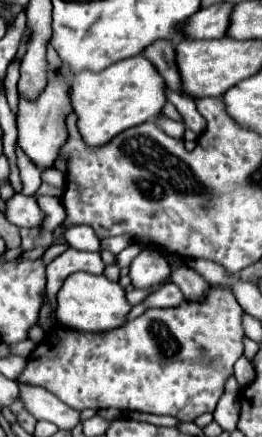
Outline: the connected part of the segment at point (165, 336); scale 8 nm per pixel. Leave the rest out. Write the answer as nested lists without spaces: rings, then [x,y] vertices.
[[[67,249],[63,255],[55,257],[49,265],[47,265],[47,297],[49,297],[49,305],[51,305],[51,319],[55,321],[55,327],[45,335],[45,339],[33,349],[33,353],[29,355],[27,359],[27,367],[25,371],[19,375],[17,383],[23,383],[23,385],[35,385],[35,387],[45,387],[47,391],[51,391],[53,395],[57,395],[63,403],[67,403],[69,407],[77,409],[77,411],[83,411],[87,407],[91,409],[119,409],[119,411],[143,411],[143,413],[155,413],[155,415],[171,415],[171,417],[177,417],[181,421],[193,421],[195,417],[203,415],[203,413],[213,413],[215,411],[215,405],[219,401],[219,397],[223,395],[223,389],[225,389],[225,383],[227,379],[233,375],[233,365],[235,361],[243,355],[243,339],[245,339],[245,331],[243,331],[243,307],[237,303],[237,299],[233,299],[233,293],[227,291],[227,289],[221,289],[221,287],[211,287],[211,295],[207,295],[205,301],[197,303],[197,301],[183,301],[179,307],[173,307],[173,309],[149,309],[145,311],[141,317],[129,321],[129,325],[123,325],[115,331],[109,331],[109,333],[85,333],[85,331],[77,331],[77,329],[69,329],[69,327],[63,327],[57,319],[55,319],[55,307],[57,307],[57,291],[61,289],[65,277],[77,273],[77,271],[87,271],[87,273],[103,273],[105,269],[105,263],[101,261],[101,255],[99,253],[89,253],[89,251],[79,251],[79,249]]]

